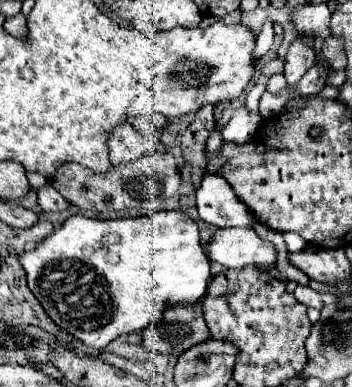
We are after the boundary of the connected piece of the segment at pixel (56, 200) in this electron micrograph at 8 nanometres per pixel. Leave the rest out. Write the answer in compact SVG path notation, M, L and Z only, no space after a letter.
M50 184L38 190L38 204L42 206L42 210L48 210L48 212L60 212L70 206L70 202L60 192L56 192Z

